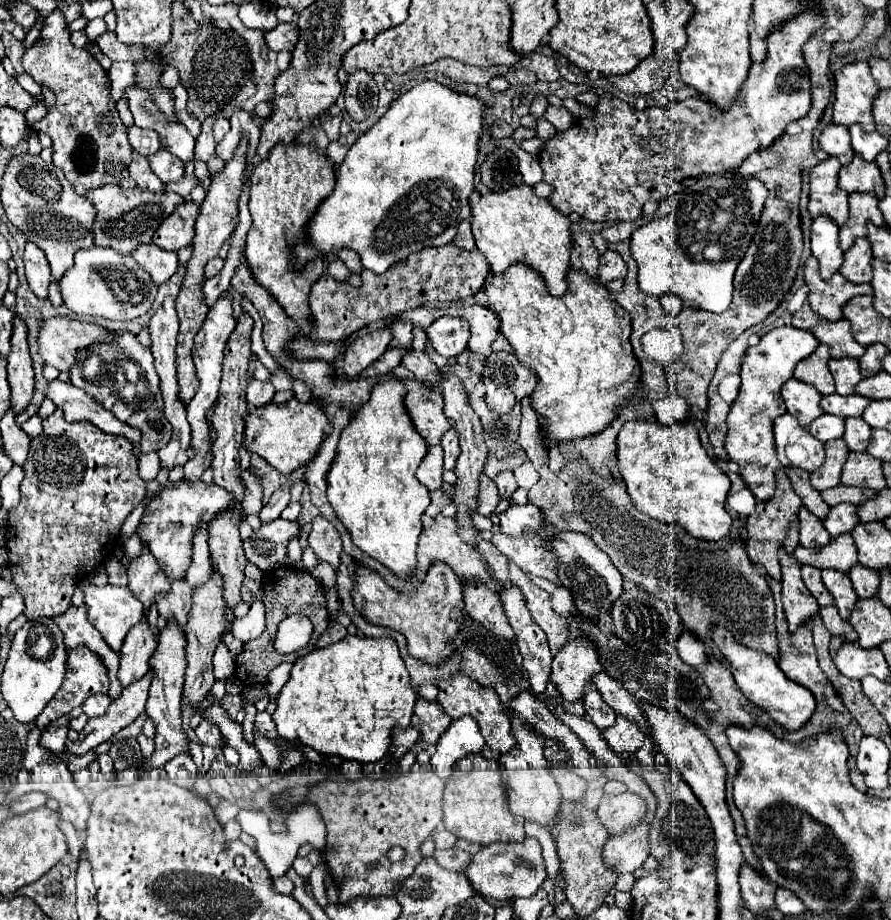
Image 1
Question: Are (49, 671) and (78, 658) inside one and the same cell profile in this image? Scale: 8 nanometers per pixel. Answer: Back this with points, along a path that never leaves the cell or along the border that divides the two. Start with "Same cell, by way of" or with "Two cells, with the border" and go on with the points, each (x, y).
Two cells, with the border (33, 725), (35, 719), (43, 712), (47, 703), (55, 696), (55, 693), (57, 693), (62, 685), (67, 670), (68, 648)

